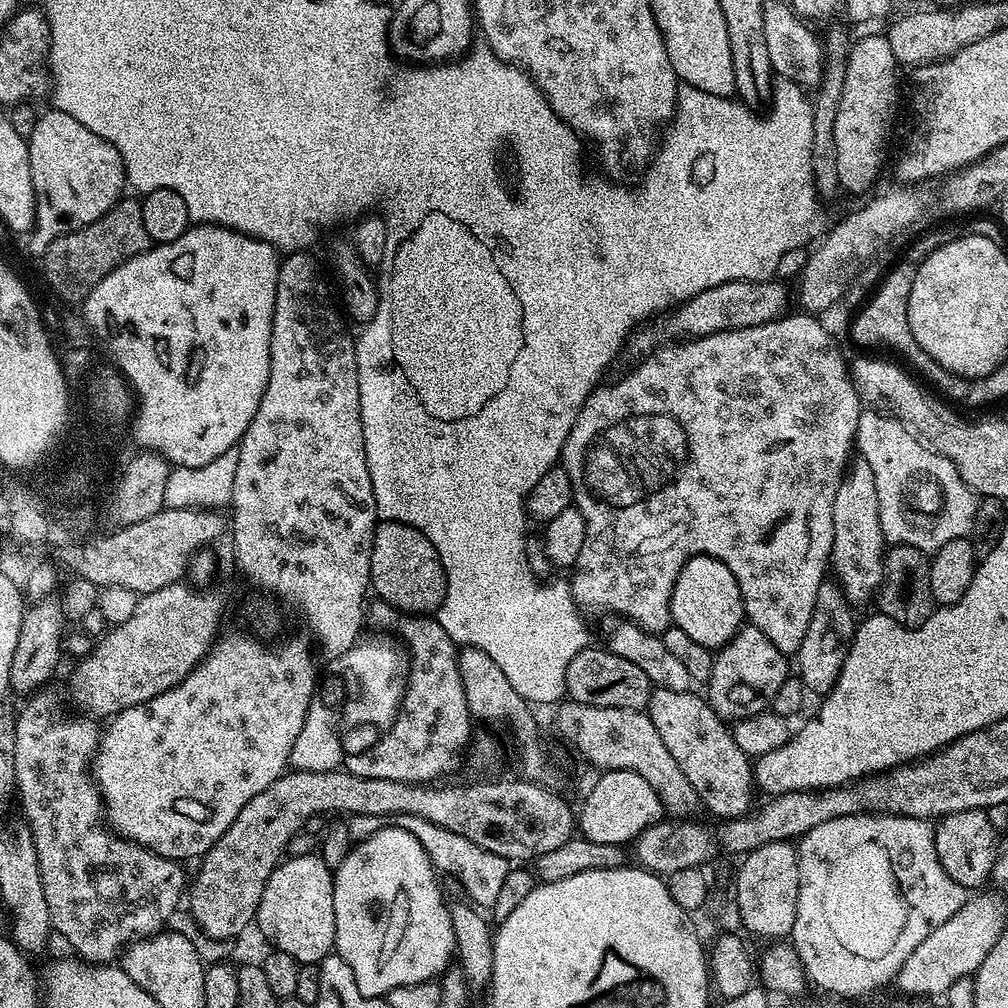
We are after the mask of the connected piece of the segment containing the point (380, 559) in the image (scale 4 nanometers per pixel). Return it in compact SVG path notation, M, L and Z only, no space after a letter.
M393 520L377 523L370 550L370 578L371 591L401 614L435 614L444 605L448 583L438 550L409 524Z

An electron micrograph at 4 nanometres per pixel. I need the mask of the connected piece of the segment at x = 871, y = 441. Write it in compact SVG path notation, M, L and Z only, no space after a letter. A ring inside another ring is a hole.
M861 411L854 448L859 459L870 462L870 470L874 470L874 487L878 490L878 518L882 534L889 545L905 544L911 548L916 547L922 554L931 554L937 548L946 546L946 542L965 539L971 533L978 503L977 494L962 480L951 461L933 450L926 450L913 435L906 432L902 422L879 411ZM908 528L920 535L920 541L908 536Z

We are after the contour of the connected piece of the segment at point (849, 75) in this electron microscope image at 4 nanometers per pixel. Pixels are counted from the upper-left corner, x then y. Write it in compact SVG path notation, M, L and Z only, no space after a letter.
M887 35L864 36L857 44L855 41L849 47L845 85L834 121L834 139L838 148L838 182L844 192L864 192L880 176L880 167L884 164L884 139L892 128L892 119L896 116L896 99L900 96L900 80L896 77L896 71L898 65L894 50L890 50Z

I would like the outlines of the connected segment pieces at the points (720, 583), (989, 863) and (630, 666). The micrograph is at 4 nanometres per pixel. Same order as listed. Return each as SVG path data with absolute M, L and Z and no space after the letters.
M695 556L684 563L672 587L670 610L675 627L686 630L694 642L702 642L702 646L713 650L730 643L746 620L744 599L734 574L712 556Z
M971 808L958 814L939 817L935 833L934 845L937 846L938 862L946 874L964 889L983 889L987 885L984 883L989 883L998 851L998 832L990 824L987 811Z
M589 646L570 658L564 675L564 691L573 704L585 704L591 708L621 708L622 710L647 709L648 699L652 697L653 685L634 662L618 658L607 647Z

